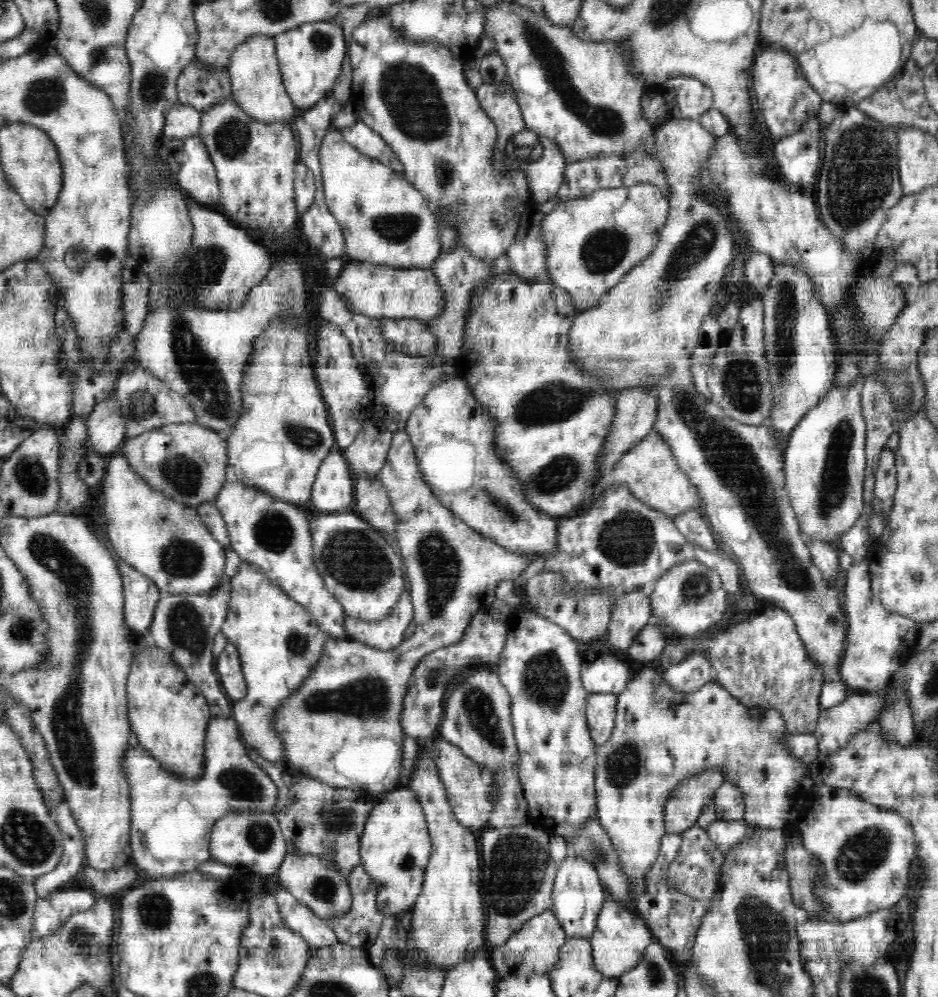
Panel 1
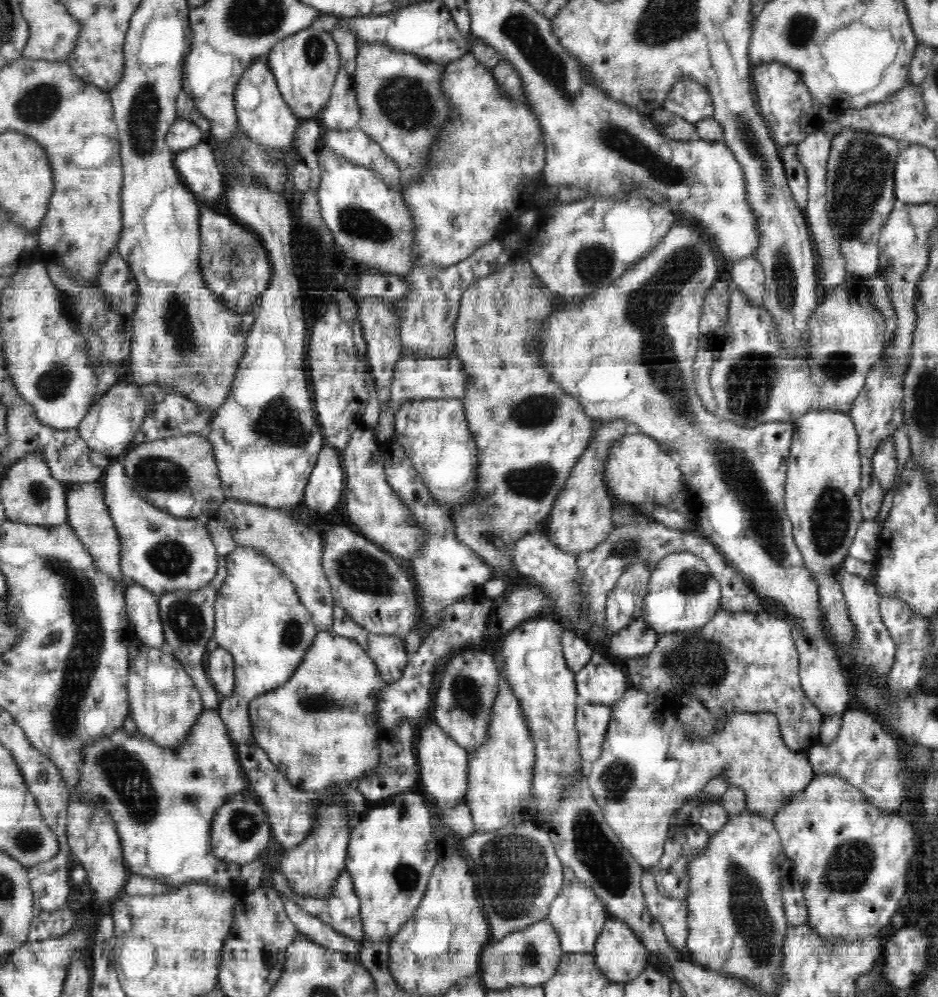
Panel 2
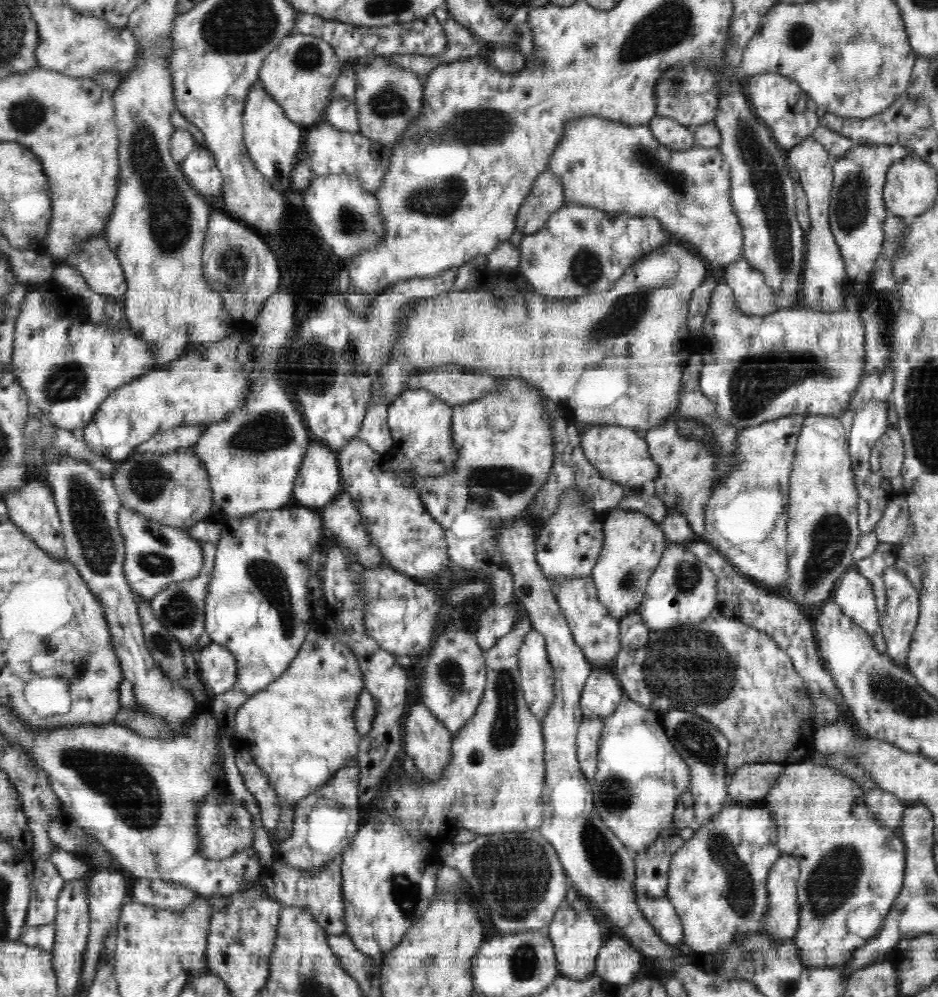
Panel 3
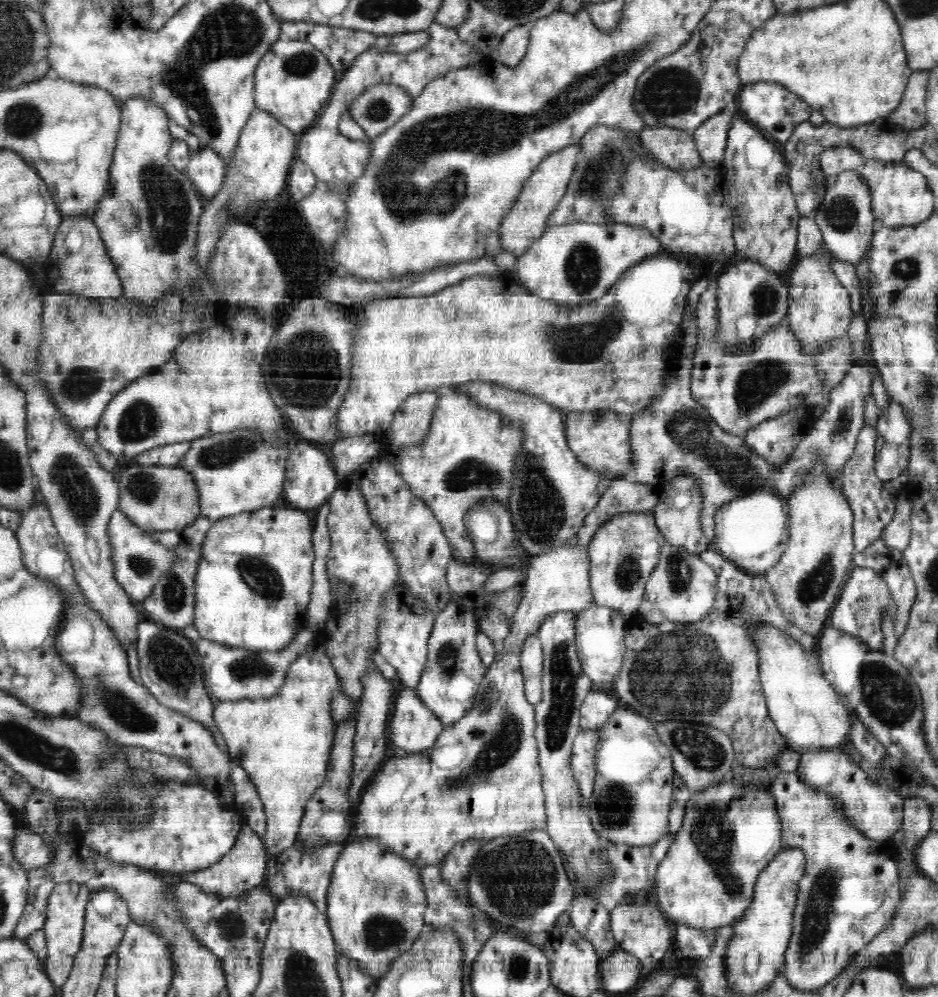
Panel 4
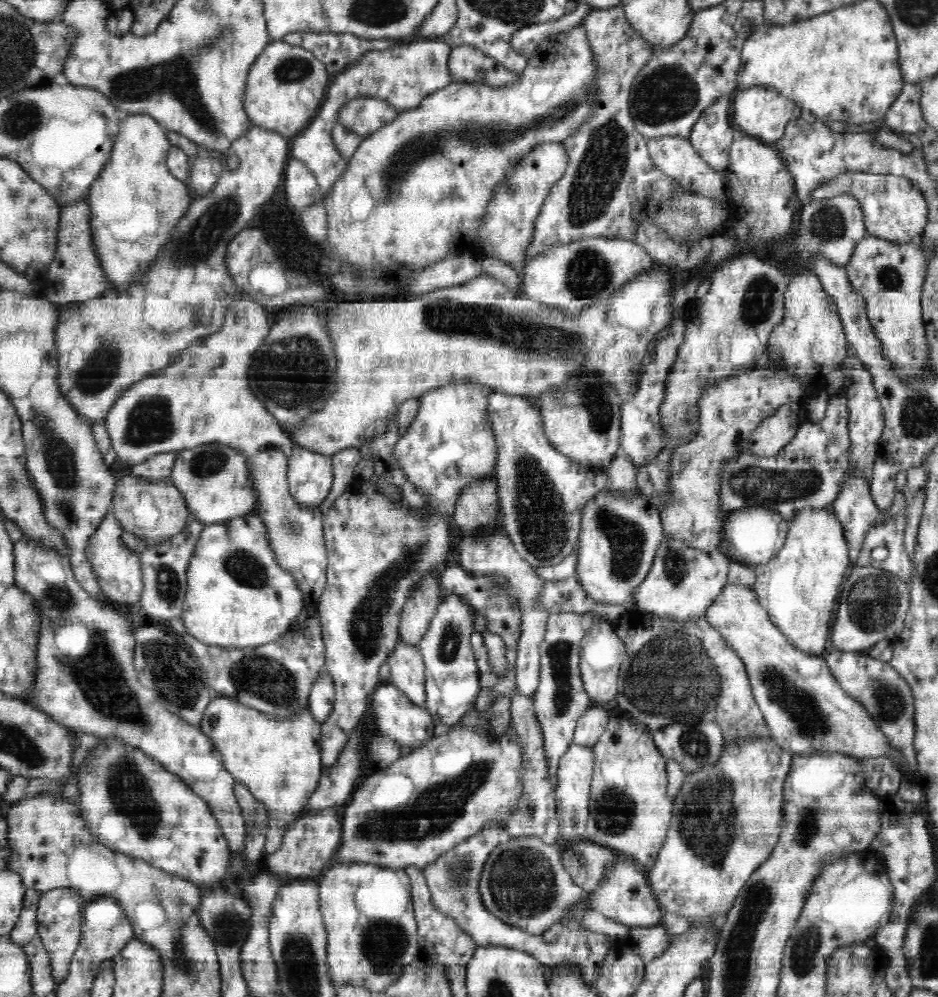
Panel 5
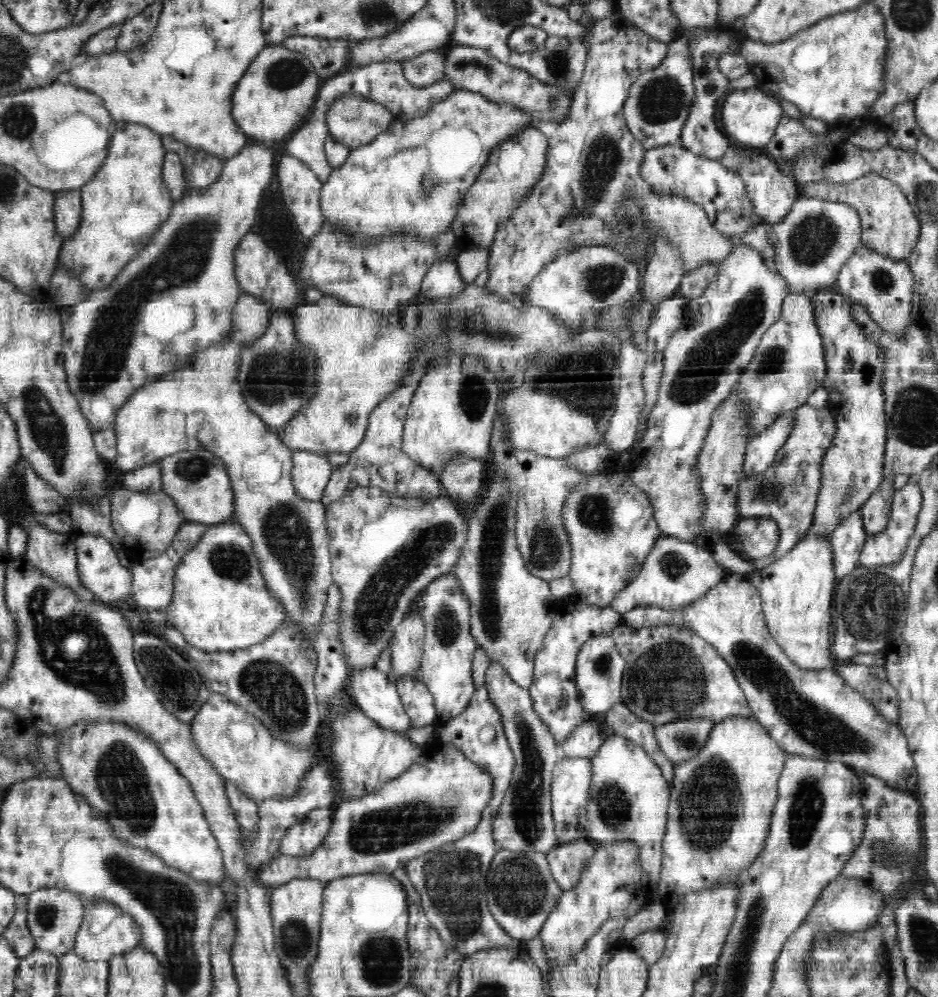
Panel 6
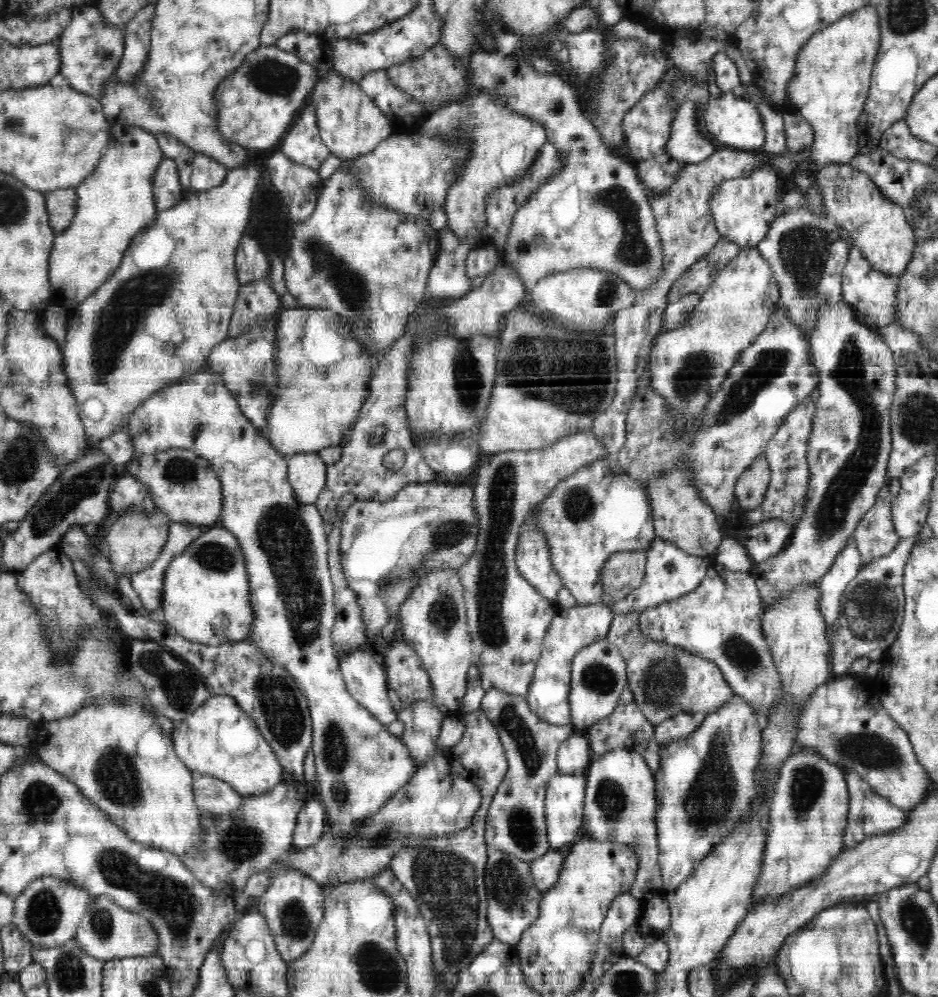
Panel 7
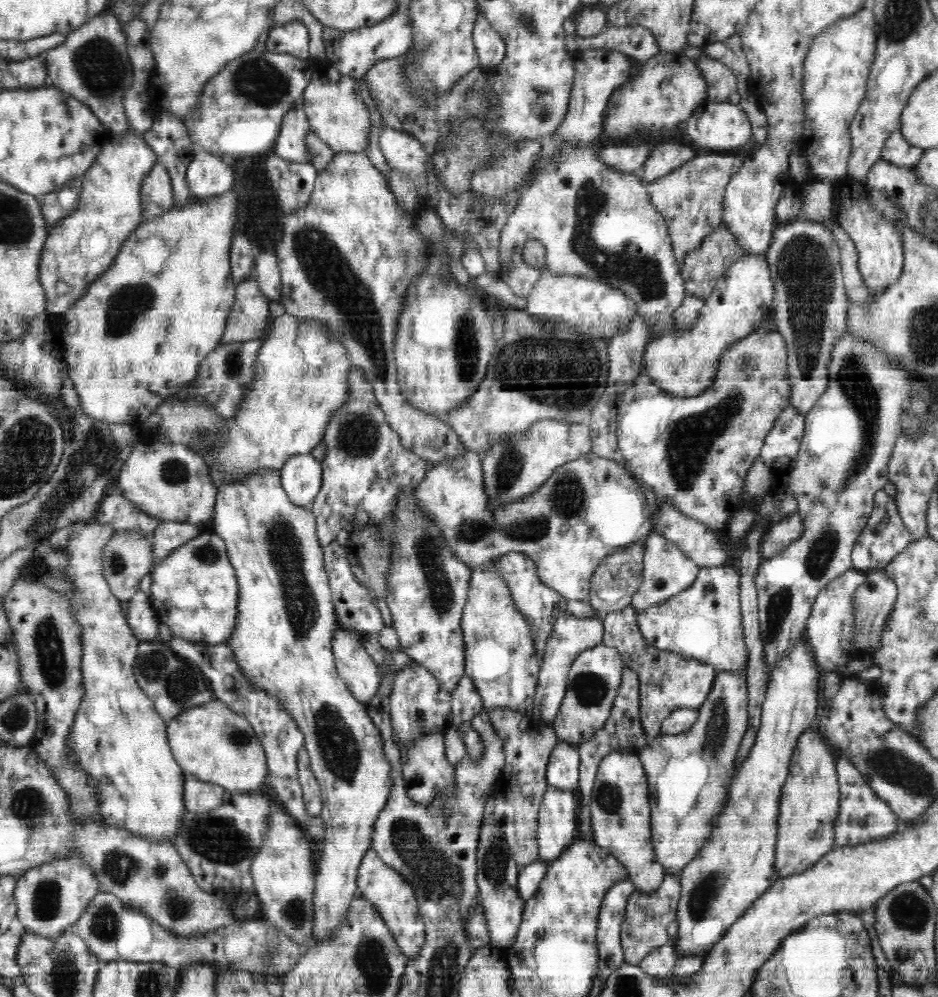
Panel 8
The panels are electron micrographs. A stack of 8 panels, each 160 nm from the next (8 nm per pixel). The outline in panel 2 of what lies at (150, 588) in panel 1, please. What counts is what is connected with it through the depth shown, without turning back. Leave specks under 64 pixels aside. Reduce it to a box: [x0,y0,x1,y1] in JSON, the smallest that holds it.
[124,582,166,650]

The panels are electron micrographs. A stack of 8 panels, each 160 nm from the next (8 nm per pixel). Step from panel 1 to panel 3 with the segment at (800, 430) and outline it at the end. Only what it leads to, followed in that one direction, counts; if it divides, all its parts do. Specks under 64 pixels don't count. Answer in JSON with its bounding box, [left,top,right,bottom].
[783,415,861,608]

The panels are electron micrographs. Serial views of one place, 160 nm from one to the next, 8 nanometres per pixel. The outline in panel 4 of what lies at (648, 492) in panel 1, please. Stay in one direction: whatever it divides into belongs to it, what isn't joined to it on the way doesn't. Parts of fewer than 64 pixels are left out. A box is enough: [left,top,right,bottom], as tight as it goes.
[565,410,631,478]

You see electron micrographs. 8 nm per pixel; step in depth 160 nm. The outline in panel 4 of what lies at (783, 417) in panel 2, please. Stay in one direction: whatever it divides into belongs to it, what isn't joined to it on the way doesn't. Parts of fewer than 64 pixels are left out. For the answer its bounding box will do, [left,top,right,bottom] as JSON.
[691,280,854,438]

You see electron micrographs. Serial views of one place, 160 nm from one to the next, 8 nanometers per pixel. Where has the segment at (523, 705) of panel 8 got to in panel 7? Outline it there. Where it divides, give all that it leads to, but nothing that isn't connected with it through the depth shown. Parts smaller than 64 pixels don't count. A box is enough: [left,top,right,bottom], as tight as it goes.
[458,431,610,696]

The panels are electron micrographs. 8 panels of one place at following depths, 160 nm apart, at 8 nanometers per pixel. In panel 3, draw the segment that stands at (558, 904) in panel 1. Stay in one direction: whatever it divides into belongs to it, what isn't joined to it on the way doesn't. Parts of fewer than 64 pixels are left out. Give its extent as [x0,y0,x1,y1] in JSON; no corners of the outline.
[545,896,603,980]

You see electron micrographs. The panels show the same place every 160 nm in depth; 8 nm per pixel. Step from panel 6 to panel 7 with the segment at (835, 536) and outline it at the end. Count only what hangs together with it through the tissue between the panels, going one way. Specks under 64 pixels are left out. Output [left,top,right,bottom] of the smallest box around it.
[819,538,864,640]

